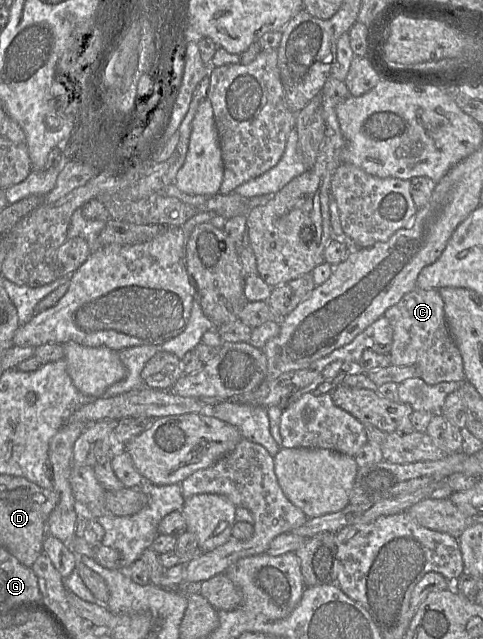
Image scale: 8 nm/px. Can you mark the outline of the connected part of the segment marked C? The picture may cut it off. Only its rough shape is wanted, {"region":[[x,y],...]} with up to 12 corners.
{"region":[[416,287],[383,316],[391,365],[428,385],[465,381],[438,290]]}

